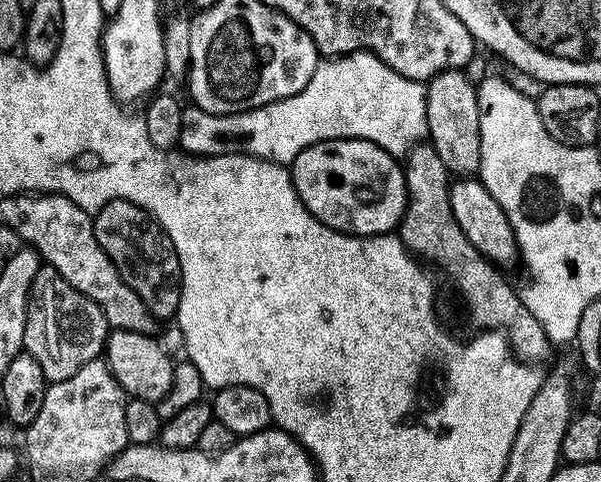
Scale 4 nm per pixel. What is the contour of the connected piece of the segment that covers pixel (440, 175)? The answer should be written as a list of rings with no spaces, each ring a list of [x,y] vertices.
[[[428,143],[414,145],[403,158],[403,168],[405,213],[401,216],[399,236],[406,250],[430,266],[438,265],[449,276],[474,330],[500,331],[504,333],[518,361],[541,363],[551,350],[547,331],[543,331],[543,323],[539,323],[539,319],[535,319],[535,315],[531,315],[521,301],[520,292],[501,278],[502,270],[475,251],[467,235],[463,235],[459,223],[455,223],[455,211],[451,211],[449,194],[451,174],[443,159],[439,159],[439,151],[435,151],[435,147]]]

